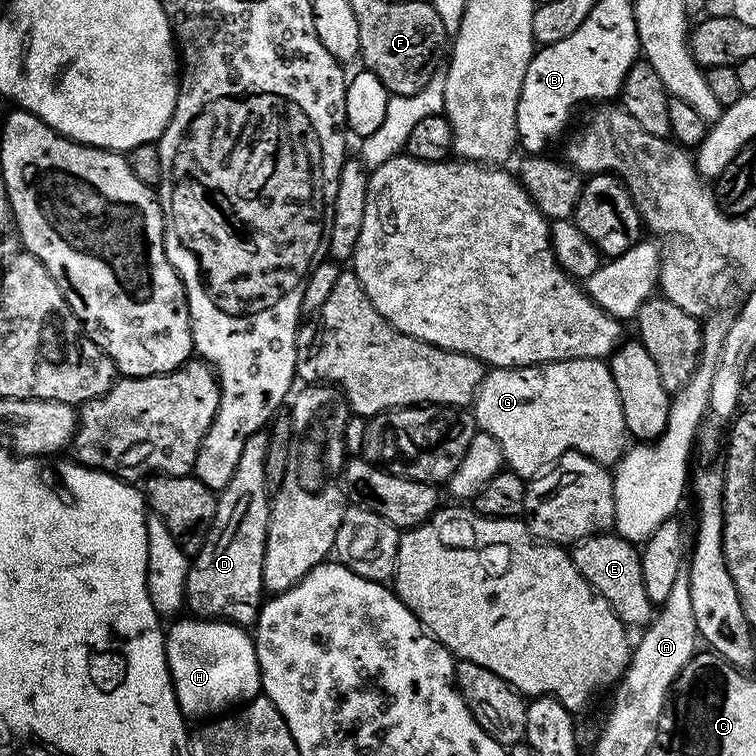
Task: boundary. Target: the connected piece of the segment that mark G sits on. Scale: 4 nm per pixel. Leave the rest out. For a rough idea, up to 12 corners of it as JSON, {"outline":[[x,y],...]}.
{"outline":[[604,360],[492,368],[479,431],[539,476],[630,444]]}

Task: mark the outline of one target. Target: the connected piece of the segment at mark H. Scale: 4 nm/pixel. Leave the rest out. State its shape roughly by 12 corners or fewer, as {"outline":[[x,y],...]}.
{"outline":[[187,619],[164,642],[180,713],[216,718],[261,695],[256,642]]}

